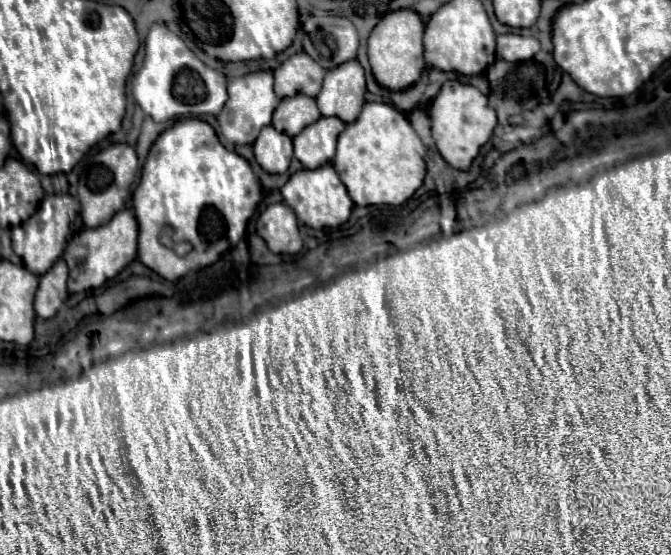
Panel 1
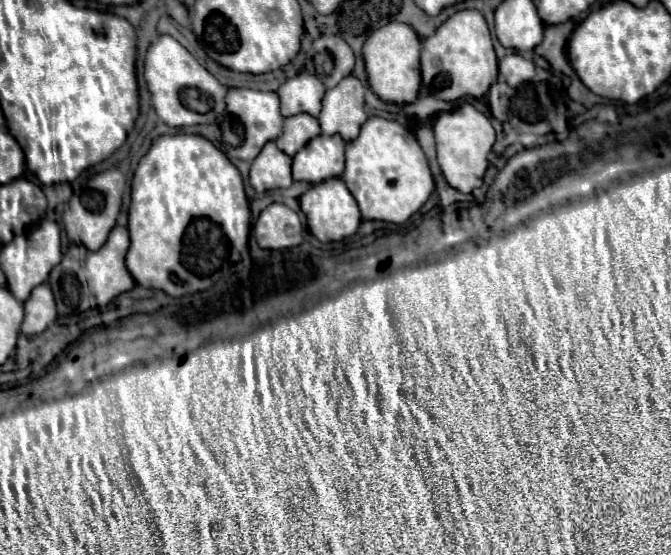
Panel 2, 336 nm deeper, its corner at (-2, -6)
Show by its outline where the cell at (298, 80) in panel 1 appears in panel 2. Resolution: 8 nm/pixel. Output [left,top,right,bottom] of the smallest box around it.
[278,73,326,117]

